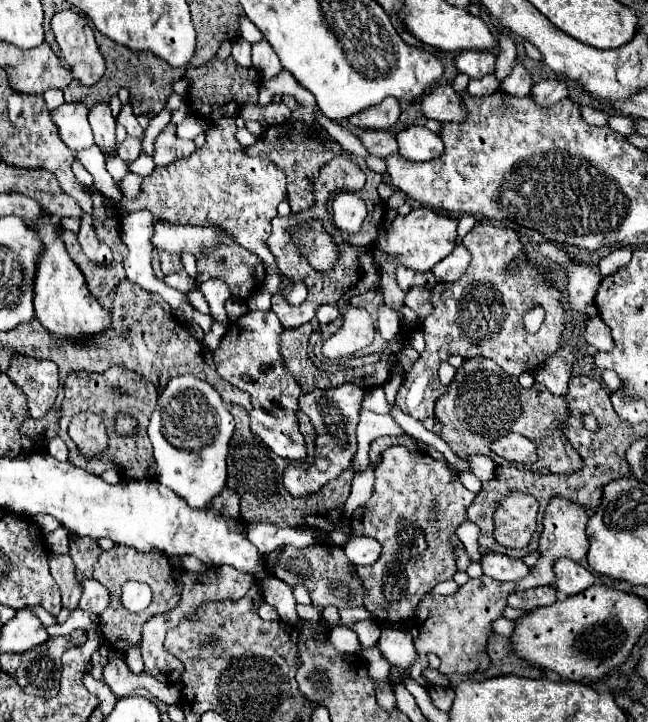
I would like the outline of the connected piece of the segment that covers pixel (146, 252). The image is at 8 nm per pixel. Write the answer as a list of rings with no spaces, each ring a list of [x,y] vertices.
[[[138,210],[138,212],[126,214],[126,216],[122,218],[122,240],[124,240],[124,244],[126,244],[128,250],[130,250],[130,254],[128,254],[126,260],[124,260],[124,268],[126,268],[128,280],[132,280],[134,284],[138,284],[138,286],[144,288],[146,292],[160,294],[160,296],[172,306],[172,310],[182,310],[182,312],[188,316],[188,320],[198,322],[204,332],[210,332],[212,318],[210,318],[208,314],[196,312],[196,310],[188,304],[186,294],[180,296],[180,292],[176,292],[176,290],[170,288],[166,282],[162,282],[162,280],[158,280],[158,278],[154,276],[154,270],[152,270],[152,250],[154,250],[154,246],[152,246],[152,236],[154,236],[154,224],[156,224],[156,222],[154,222],[154,216],[152,216],[148,210]]]

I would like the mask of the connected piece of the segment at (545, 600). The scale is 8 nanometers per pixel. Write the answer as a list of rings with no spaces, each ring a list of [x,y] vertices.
[[[540,586],[524,592],[514,592],[508,596],[508,606],[522,608],[522,610],[534,610],[540,606],[548,606],[556,600],[556,590],[552,586]]]

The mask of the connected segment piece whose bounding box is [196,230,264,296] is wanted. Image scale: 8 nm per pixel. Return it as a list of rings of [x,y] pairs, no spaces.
[[[222,230],[220,246],[208,256],[196,260],[196,282],[220,278],[228,284],[232,294],[250,296],[264,280],[264,266],[255,255],[239,246],[228,232]]]

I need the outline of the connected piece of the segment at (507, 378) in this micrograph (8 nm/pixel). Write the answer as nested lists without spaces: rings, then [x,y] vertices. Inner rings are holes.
[[[470,358],[464,362],[464,366],[458,370],[454,382],[448,386],[446,396],[442,396],[436,402],[436,418],[442,424],[440,438],[460,456],[468,458],[470,454],[484,454],[488,456],[488,440],[496,440],[504,436],[504,432],[520,432],[530,440],[538,440],[538,456],[536,472],[540,468],[548,468],[552,474],[572,474],[584,468],[584,460],[574,450],[574,446],[566,440],[566,436],[560,432],[558,422],[566,418],[566,404],[564,398],[552,396],[542,384],[534,384],[532,388],[522,388],[518,380],[510,374],[506,374],[494,360],[490,358]]]

